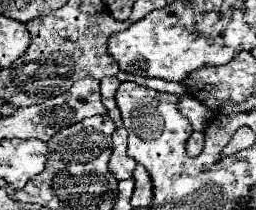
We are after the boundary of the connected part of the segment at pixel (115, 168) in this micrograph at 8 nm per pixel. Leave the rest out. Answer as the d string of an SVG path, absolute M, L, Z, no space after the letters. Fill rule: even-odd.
M121 127L113 133L113 153L109 159L109 169L117 179L131 179L135 167L135 159L127 155L127 131L125 127Z

